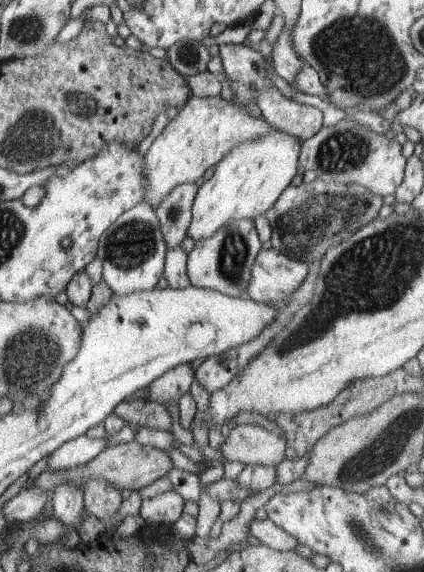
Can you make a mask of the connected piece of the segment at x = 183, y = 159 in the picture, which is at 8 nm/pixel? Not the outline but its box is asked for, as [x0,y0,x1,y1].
[143,95,271,210]

